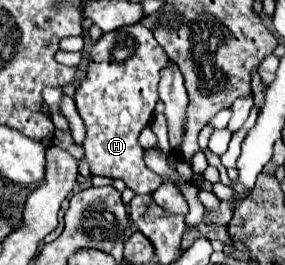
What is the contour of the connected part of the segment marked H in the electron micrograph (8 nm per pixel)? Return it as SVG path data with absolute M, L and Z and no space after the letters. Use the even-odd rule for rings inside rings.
M140 23L104 33L92 45L92 49L88 53L86 77L76 87L76 97L74 97L78 115L82 117L82 121L86 125L86 137L84 137L82 145L84 145L84 151L86 151L86 161L88 161L88 167L90 167L90 175L122 179L126 183L126 187L132 189L136 195L154 193L160 187L162 179L144 165L144 159L142 159L144 149L138 143L138 135L150 123L150 117L154 113L154 105L158 101L160 71L166 65L172 65L170 57L166 55L166 51L162 51L162 47L154 39L154 35ZM116 53L122 53L124 57L118 59Z

